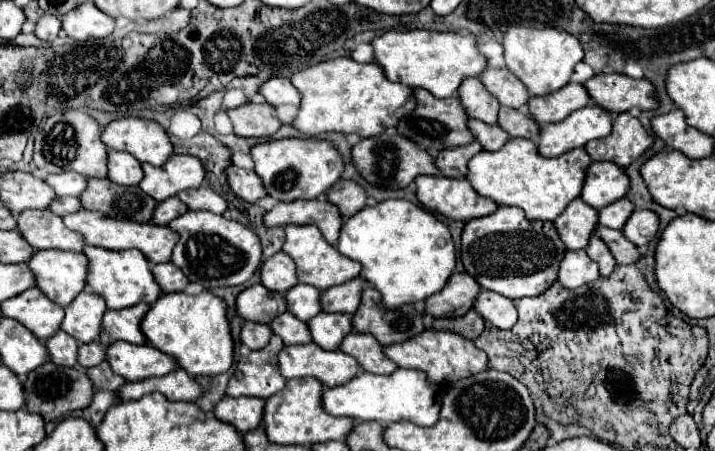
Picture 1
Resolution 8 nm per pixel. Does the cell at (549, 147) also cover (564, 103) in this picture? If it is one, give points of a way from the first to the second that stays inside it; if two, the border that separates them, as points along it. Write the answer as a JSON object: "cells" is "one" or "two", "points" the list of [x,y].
{"cells":"two","points":[[542,125],[564,121],[574,111],[578,111],[578,109],[587,107],[592,103]]}

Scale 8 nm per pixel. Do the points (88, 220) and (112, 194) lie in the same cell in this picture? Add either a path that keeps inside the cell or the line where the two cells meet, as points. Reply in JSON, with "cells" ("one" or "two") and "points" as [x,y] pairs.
{"cells":"two","points":[[83,208],[92,211],[102,212],[104,215],[107,215],[108,217],[113,217],[114,219],[137,221],[138,223],[151,222]]}

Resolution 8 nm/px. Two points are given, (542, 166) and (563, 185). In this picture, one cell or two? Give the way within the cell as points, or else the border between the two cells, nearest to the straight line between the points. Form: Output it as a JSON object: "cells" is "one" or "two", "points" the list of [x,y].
{"cells":"one","points":[[565,180]]}

